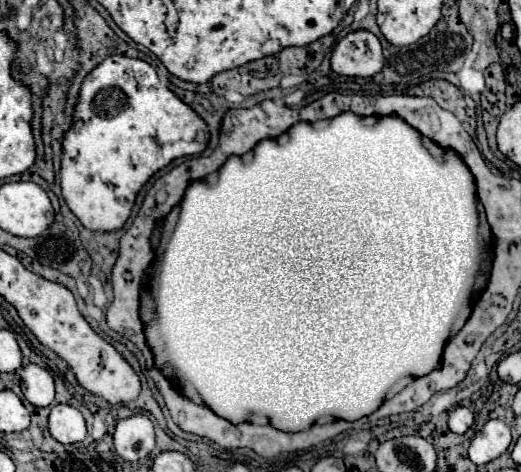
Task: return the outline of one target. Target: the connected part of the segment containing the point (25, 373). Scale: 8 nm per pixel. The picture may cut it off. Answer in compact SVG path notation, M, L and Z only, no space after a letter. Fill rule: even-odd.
M25 365L21 371L21 391L35 407L49 407L55 397L53 377L37 365Z

